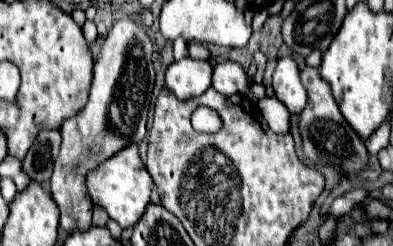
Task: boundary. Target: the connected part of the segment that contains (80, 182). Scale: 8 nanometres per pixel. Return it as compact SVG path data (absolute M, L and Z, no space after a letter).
M127 16L115 22L95 58L89 102L77 116L67 118L61 126L63 142L53 168L53 176L49 180L49 190L59 206L63 230L77 230L79 220L85 220L85 226L91 226L93 202L85 188L87 172L97 168L103 160L127 144L143 140L147 132L147 114L155 80L151 56L153 42L145 34L139 20Z

